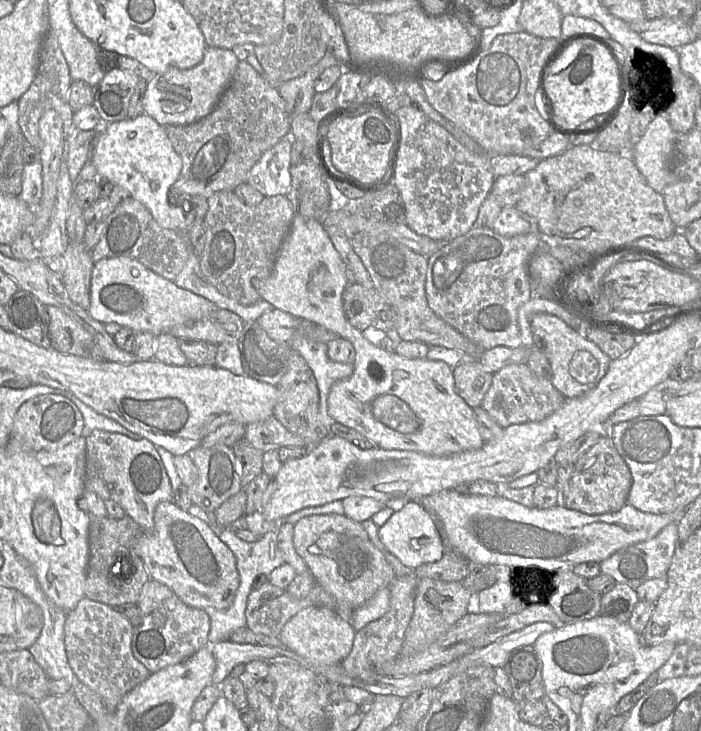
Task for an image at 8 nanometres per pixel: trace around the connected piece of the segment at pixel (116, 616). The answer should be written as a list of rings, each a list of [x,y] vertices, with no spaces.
[[[82,598],[77,606],[66,614],[64,641],[68,662],[78,679],[100,695],[107,706],[115,706],[123,697],[151,674],[133,655],[131,642],[134,627],[125,614],[107,604]]]

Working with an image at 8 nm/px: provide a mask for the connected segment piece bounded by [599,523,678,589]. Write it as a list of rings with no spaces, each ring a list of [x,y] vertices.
[[[670,523],[653,538],[616,551],[600,562],[601,572],[612,576],[617,583],[624,583],[637,589],[649,579],[667,576],[678,540],[678,525]]]

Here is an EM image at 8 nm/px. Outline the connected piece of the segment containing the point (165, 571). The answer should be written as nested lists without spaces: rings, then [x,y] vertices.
[[[173,501],[161,502],[154,512],[154,528],[151,532],[142,532],[134,541],[133,550],[143,560],[152,580],[156,580],[172,589],[188,606],[218,610],[229,608],[239,587],[239,573],[233,552],[218,538],[204,521],[181,510]]]

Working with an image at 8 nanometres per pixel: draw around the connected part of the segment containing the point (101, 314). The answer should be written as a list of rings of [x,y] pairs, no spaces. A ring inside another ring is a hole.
[[[130,257],[104,258],[94,263],[89,315],[103,324],[116,322],[135,333],[169,333],[178,325],[194,323],[219,308],[211,301],[178,287]]]

